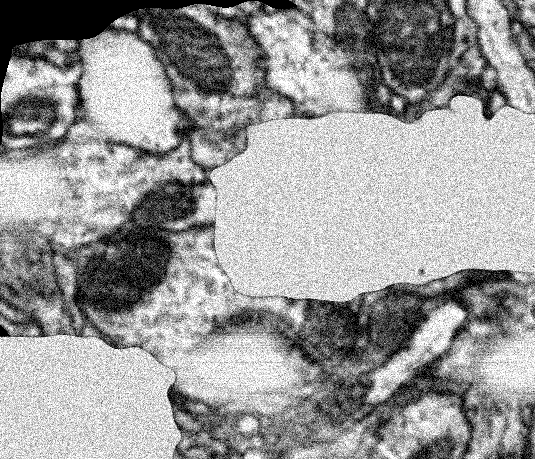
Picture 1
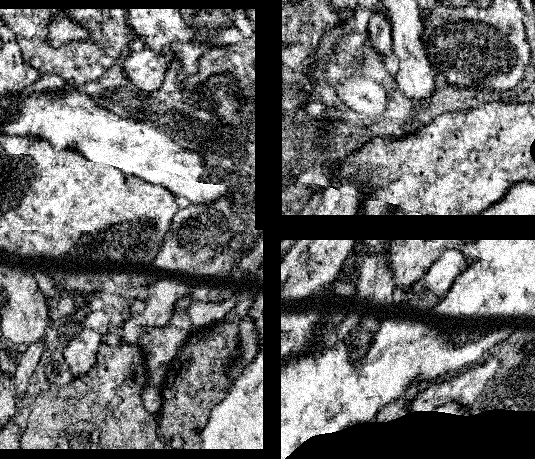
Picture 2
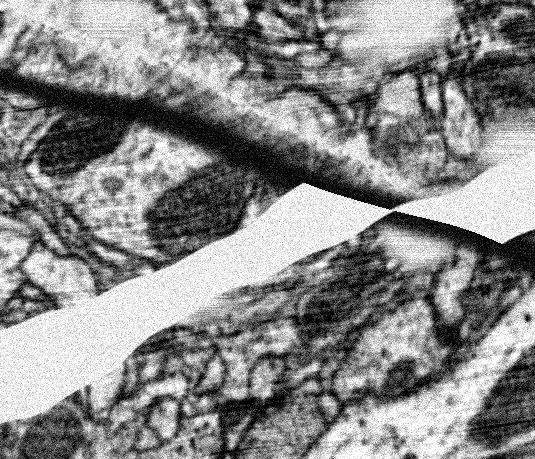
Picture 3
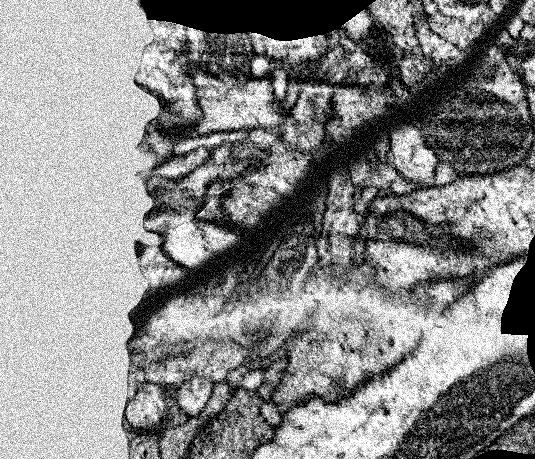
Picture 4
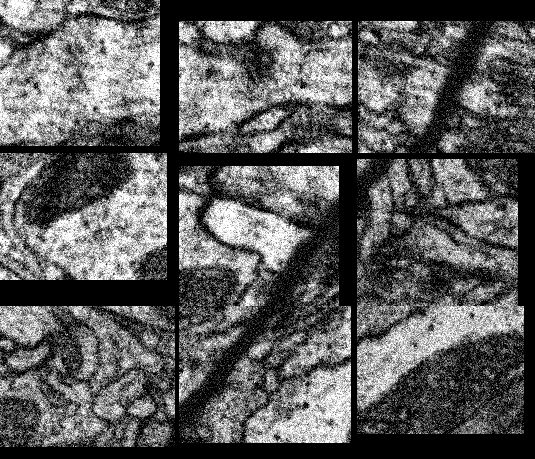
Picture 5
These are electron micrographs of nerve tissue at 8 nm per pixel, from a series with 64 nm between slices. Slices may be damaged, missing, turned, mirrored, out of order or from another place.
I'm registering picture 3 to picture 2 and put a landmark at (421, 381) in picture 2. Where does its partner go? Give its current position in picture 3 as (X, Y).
(482, 453)

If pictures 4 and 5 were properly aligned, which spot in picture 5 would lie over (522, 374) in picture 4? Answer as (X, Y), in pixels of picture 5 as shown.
(510, 348)

